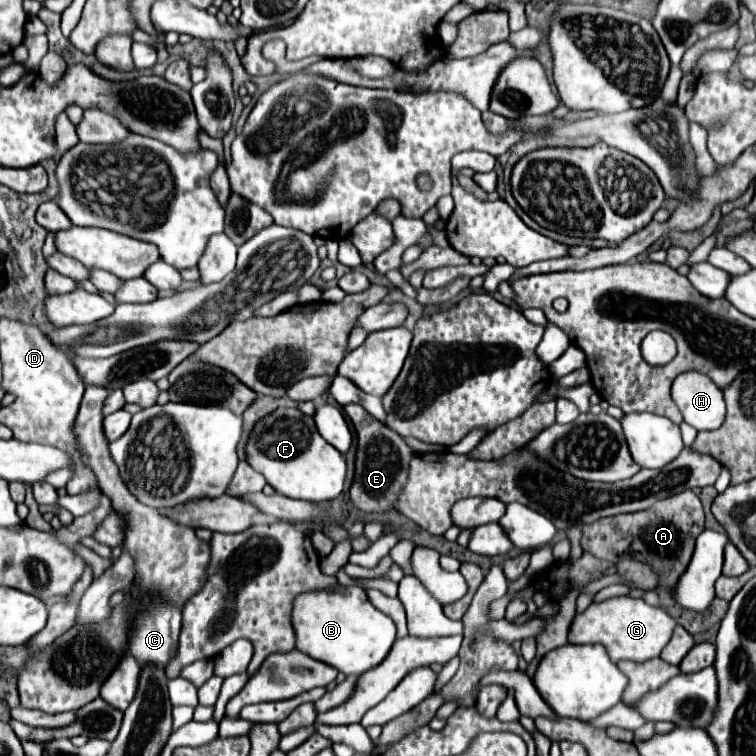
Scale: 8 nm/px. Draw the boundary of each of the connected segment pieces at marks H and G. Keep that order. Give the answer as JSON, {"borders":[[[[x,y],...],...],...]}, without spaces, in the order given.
{"borders":[[[[685,371],[677,375],[671,395],[681,409],[685,423],[697,431],[717,429],[725,419],[723,391],[699,371]]],[[[611,597],[601,603],[591,603],[583,613],[577,613],[571,623],[569,643],[601,643],[613,663],[617,663],[619,659],[641,663],[659,657],[659,653],[671,639],[675,625],[677,623],[671,615],[667,615],[661,607],[647,605],[643,599]]]]}

